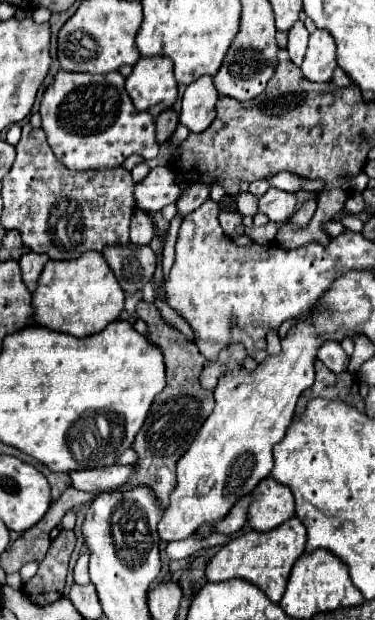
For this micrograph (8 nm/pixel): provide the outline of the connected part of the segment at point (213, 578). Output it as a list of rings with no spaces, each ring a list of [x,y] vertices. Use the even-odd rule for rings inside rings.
[[[298,517],[288,519],[284,525],[274,527],[272,531],[248,531],[228,545],[224,545],[208,563],[206,567],[206,579],[210,583],[220,583],[226,579],[244,579],[254,583],[258,589],[262,589],[270,601],[278,603],[284,595],[290,569],[294,561],[304,553],[306,543],[306,527]]]

